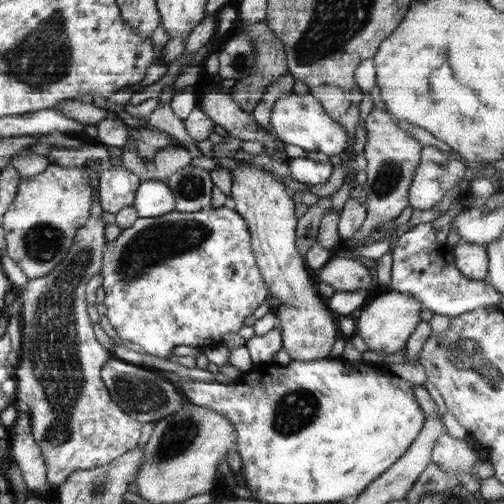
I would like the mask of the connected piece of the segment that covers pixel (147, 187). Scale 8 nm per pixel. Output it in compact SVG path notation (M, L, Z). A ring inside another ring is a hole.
M166 180L141 181L133 205L142 218L154 218L175 210L176 196Z

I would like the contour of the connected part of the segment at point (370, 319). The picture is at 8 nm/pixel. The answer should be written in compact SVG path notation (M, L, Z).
M378 291L366 304L361 307L360 316L355 320L355 334L360 335L368 344L368 350L386 350L394 353L404 351L405 346L412 338L413 332L422 321L420 312L423 304L410 293L398 291Z

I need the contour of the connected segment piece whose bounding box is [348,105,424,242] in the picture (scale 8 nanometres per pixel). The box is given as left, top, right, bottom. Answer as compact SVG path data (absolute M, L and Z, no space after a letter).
M373 106L364 120L366 127L366 142L364 146L364 157L368 161L367 181L364 185L367 192L364 206L367 208L367 217L360 230L350 238L351 240L362 240L366 238L376 225L384 221L396 219L404 208L410 206L409 191L411 183L415 178L415 171L421 163L421 153L424 146L407 133L386 109Z

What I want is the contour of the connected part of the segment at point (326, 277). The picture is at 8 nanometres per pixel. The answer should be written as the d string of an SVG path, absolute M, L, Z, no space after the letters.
M333 256L320 268L318 278L320 282L329 284L340 292L358 292L359 290L373 290L376 279L370 275L370 269L357 259L347 256Z

